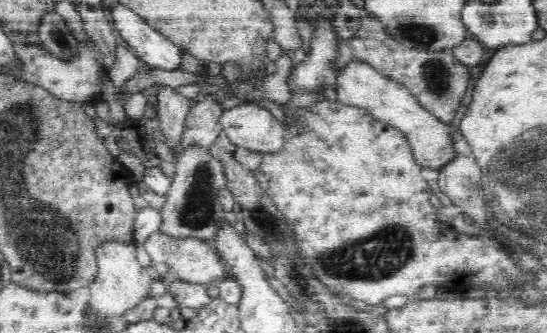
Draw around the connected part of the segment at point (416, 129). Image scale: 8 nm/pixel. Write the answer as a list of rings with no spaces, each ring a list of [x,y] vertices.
[[[350,62],[344,71],[337,74],[334,98],[340,103],[362,108],[378,121],[404,132],[405,138],[409,140],[410,147],[412,147],[416,162],[422,167],[438,170],[456,158],[456,153],[452,149],[454,145],[452,137],[442,127],[438,118],[426,111],[418,99],[410,93],[410,90],[406,89],[406,86],[386,78],[385,75],[375,71],[370,64]]]

